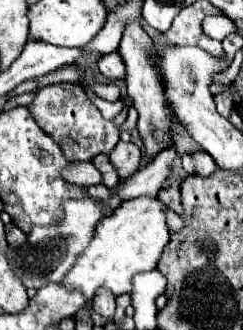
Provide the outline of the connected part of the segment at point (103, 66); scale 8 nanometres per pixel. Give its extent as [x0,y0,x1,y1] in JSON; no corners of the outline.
[98,52,126,80]

